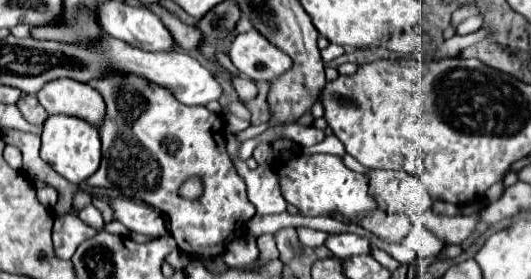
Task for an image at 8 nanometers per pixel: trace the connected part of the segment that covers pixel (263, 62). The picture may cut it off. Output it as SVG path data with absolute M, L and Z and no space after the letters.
M254 29L238 35L232 41L228 57L234 67L252 81L272 81L292 65L292 59L286 53L282 53Z

